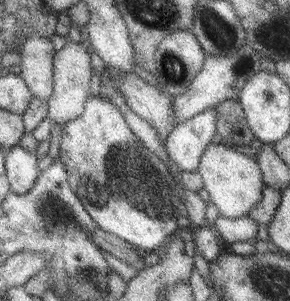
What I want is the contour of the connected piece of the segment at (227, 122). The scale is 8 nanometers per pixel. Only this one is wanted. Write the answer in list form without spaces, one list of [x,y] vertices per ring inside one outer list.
[[[225,99],[215,105],[216,107],[216,133],[227,145],[249,146],[253,135],[246,127],[244,116],[236,99]]]

